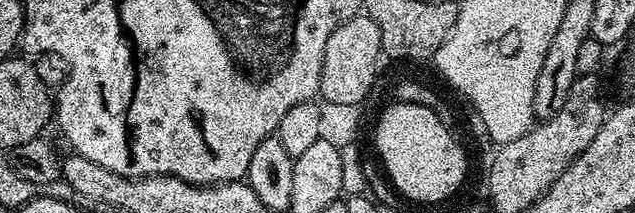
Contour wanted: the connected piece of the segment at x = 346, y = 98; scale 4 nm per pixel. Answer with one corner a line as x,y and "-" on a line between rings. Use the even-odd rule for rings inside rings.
359,16
340,24
340,28
336,28
332,36
328,36
328,48
324,48
321,97
332,105
357,107
357,102
362,102
369,96
370,85
378,74
378,58
382,57
380,28
376,28
371,18

